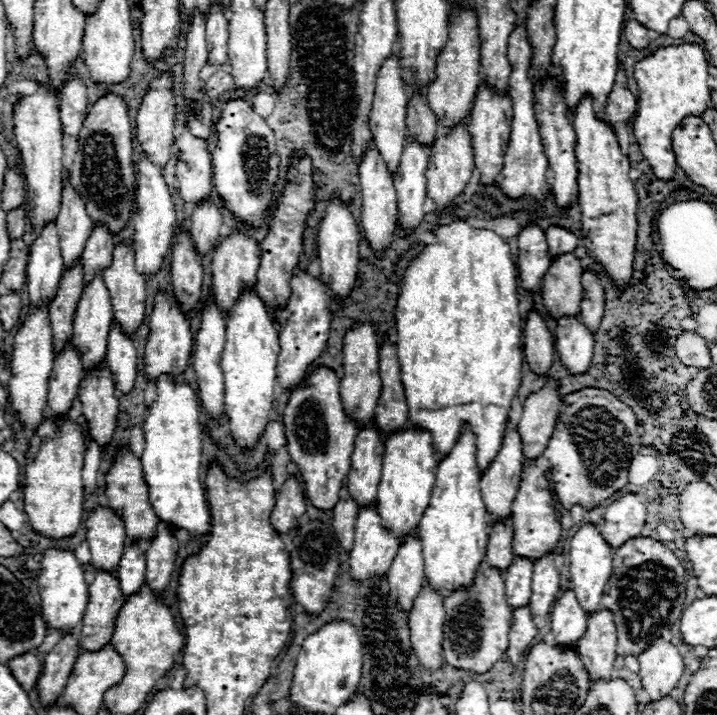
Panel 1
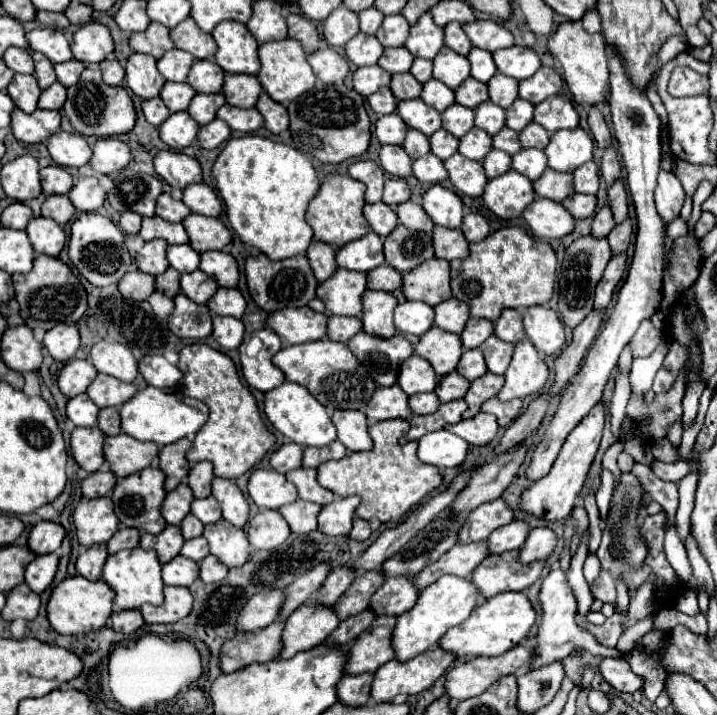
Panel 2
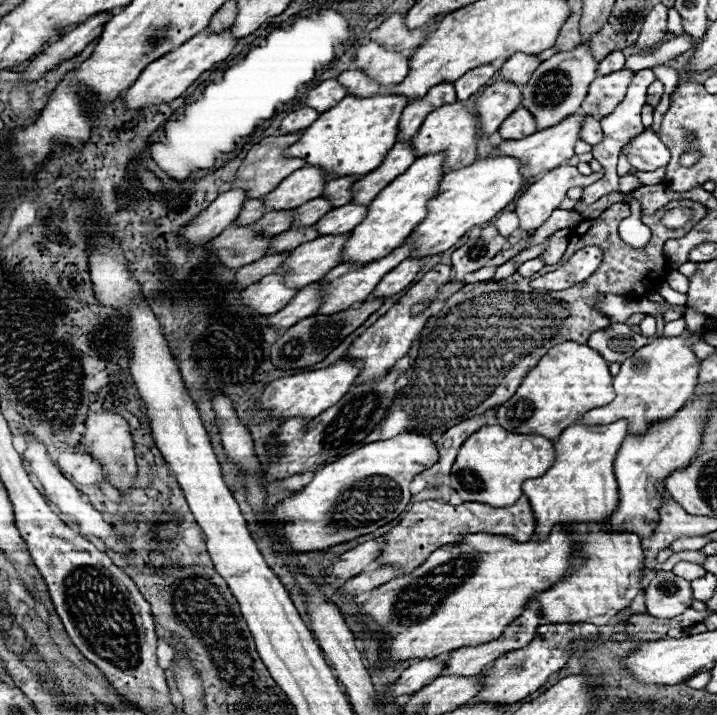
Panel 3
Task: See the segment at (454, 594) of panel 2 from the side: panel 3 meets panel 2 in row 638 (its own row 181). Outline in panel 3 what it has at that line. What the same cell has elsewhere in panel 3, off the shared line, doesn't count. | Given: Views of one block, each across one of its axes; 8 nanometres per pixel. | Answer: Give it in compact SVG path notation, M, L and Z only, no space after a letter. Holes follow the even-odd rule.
M428 154L422 158L416 158L414 164L394 178L370 204L368 204L368 216L352 230L348 242L342 248L342 260L350 264L370 264L372 260L380 260L388 256L394 248L398 248L410 232L420 224L426 216L426 202L436 196L438 184L442 180L442 162L444 154Z

